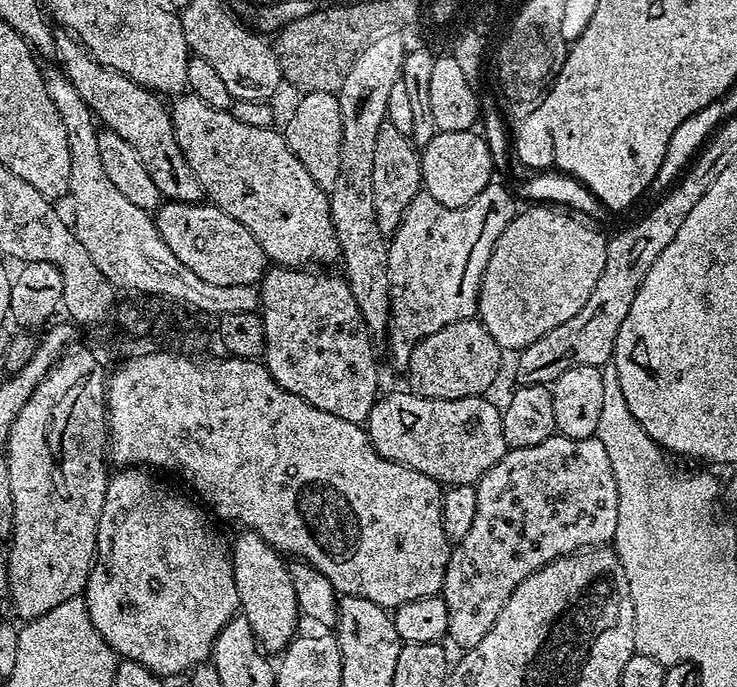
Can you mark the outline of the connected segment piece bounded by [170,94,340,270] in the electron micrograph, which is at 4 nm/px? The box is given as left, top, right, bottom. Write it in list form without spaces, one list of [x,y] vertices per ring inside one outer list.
[[[191,94],[173,99],[170,111],[176,137],[188,165],[198,178],[203,195],[227,216],[242,222],[242,226],[246,226],[246,230],[258,238],[258,246],[262,246],[273,265],[304,270],[316,266],[312,264],[340,260],[340,243],[330,214],[329,193],[318,186],[314,178],[310,178],[310,170],[306,170],[294,150],[290,150],[287,135],[283,131],[276,132],[275,127],[246,126],[246,122],[238,122],[231,111],[223,112],[214,106],[206,106],[206,102]]]

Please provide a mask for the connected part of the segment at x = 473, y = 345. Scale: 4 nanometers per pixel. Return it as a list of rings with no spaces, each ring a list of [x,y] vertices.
[[[479,319],[450,322],[414,346],[406,369],[407,387],[415,395],[435,400],[484,396],[500,372],[500,356],[502,349]]]

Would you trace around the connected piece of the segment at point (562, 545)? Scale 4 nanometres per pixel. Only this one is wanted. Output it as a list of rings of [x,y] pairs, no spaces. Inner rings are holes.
[[[554,434],[550,438],[546,438],[546,442],[538,442],[538,446],[513,448],[497,464],[490,466],[490,470],[486,470],[486,474],[482,479],[476,481],[474,487],[476,489],[474,520],[470,522],[470,528],[466,530],[466,534],[460,540],[455,541],[454,547],[448,553],[442,589],[444,605],[448,611],[447,639],[453,640],[460,650],[478,646],[478,642],[482,642],[482,638],[486,638],[486,634],[490,634],[498,614],[502,614],[502,606],[506,606],[510,594],[514,594],[516,587],[530,574],[537,572],[543,564],[548,564],[549,561],[556,560],[560,556],[566,556],[569,552],[579,552],[589,546],[604,546],[615,541],[616,527],[618,526],[618,486],[614,478],[614,470],[610,470],[610,457],[602,447],[602,442],[598,442],[595,438],[575,440],[569,436]]]

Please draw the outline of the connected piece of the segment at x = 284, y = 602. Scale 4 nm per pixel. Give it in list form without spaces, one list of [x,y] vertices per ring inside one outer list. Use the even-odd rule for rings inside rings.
[[[251,530],[241,531],[236,541],[231,541],[230,555],[234,582],[238,586],[239,611],[250,622],[256,642],[265,653],[283,653],[297,635],[296,620],[301,619],[298,598],[294,598],[294,582],[285,557],[271,544]]]

